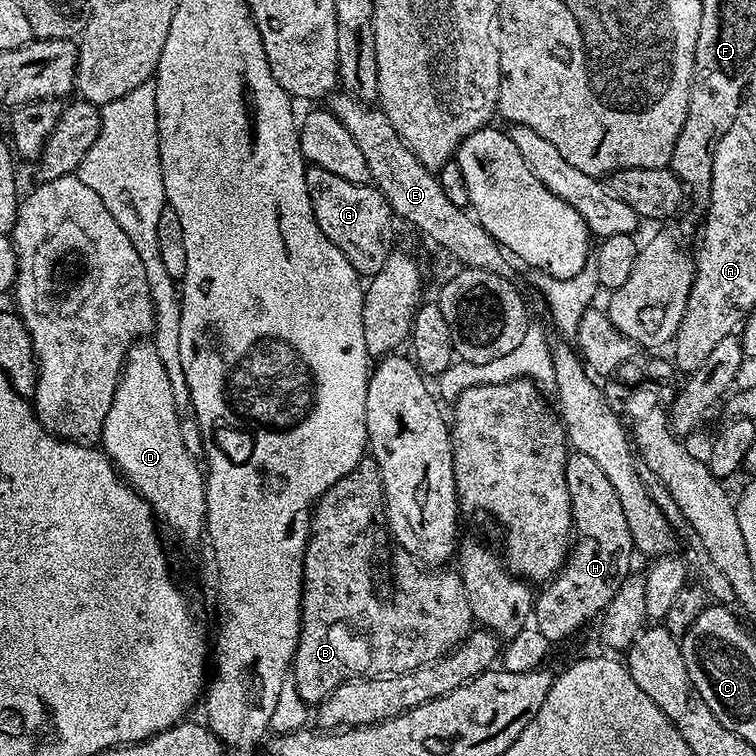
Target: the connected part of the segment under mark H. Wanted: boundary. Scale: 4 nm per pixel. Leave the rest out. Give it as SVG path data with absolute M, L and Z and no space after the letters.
M571 453L567 462L567 485L570 486L574 539L564 565L534 596L534 626L551 642L574 635L592 619L593 623L633 571L630 526L626 526L622 502L618 502L618 494L605 472L599 469L598 462L588 454Z

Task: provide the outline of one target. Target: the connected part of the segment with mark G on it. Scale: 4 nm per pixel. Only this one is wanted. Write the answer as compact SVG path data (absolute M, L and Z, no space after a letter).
M315 166L305 167L304 177L310 202L314 206L314 218L322 234L326 234L326 238L330 238L330 242L334 242L334 246L338 246L338 250L346 254L350 266L354 266L361 277L370 278L378 270L382 270L386 258L394 250L394 215L379 189L371 183L359 184L346 178L338 178L338 174L330 174L330 170Z

